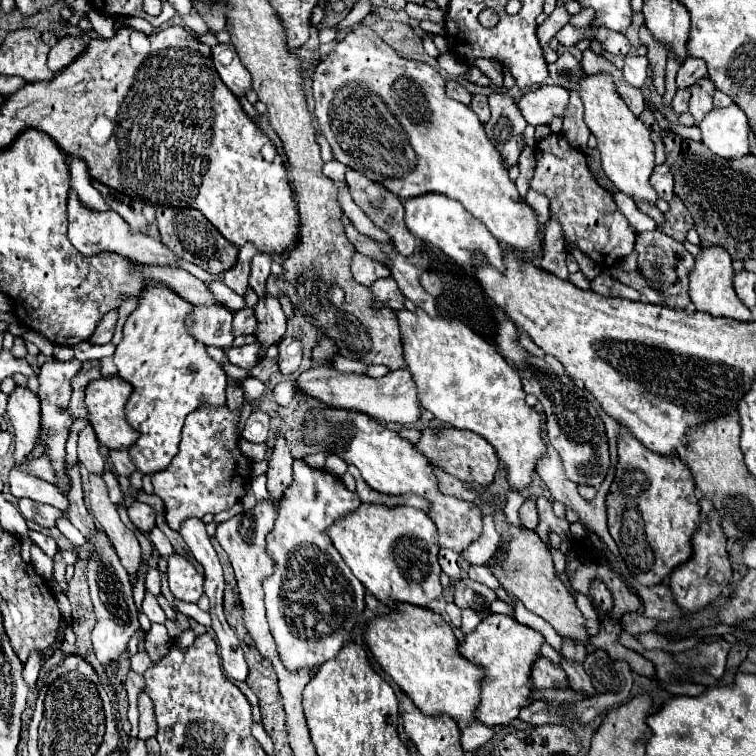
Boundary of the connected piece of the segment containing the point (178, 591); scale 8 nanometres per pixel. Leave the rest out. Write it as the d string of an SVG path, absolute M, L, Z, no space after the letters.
M174 553L168 557L168 583L170 583L170 591L178 601L186 601L186 603L196 603L200 599L202 591L202 583L204 577L194 569L194 565L190 561L186 561L182 555Z

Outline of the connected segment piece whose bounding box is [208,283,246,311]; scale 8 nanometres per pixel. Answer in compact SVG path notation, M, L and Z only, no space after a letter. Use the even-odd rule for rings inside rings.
M210 283L208 287L210 287L210 291L214 293L214 297L216 297L220 303L224 303L228 309L238 311L238 309L244 309L244 307L246 307L244 297L238 297L238 293L234 293L230 287L226 287L226 285L222 285L222 283Z

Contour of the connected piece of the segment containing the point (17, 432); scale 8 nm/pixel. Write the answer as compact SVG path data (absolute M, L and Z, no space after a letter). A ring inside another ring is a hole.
M16 387L16 391L10 393L6 417L14 427L14 459L16 463L22 463L24 457L38 445L38 439L42 435L42 413L38 395L34 395L26 387Z

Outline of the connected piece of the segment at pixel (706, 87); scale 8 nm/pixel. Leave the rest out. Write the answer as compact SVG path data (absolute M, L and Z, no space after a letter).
M700 79L698 83L692 85L692 97L690 97L690 107L688 111L692 113L696 125L700 125L702 117L706 117L706 113L710 113L710 109L714 109L712 105L712 95L716 91L714 83L710 79Z

